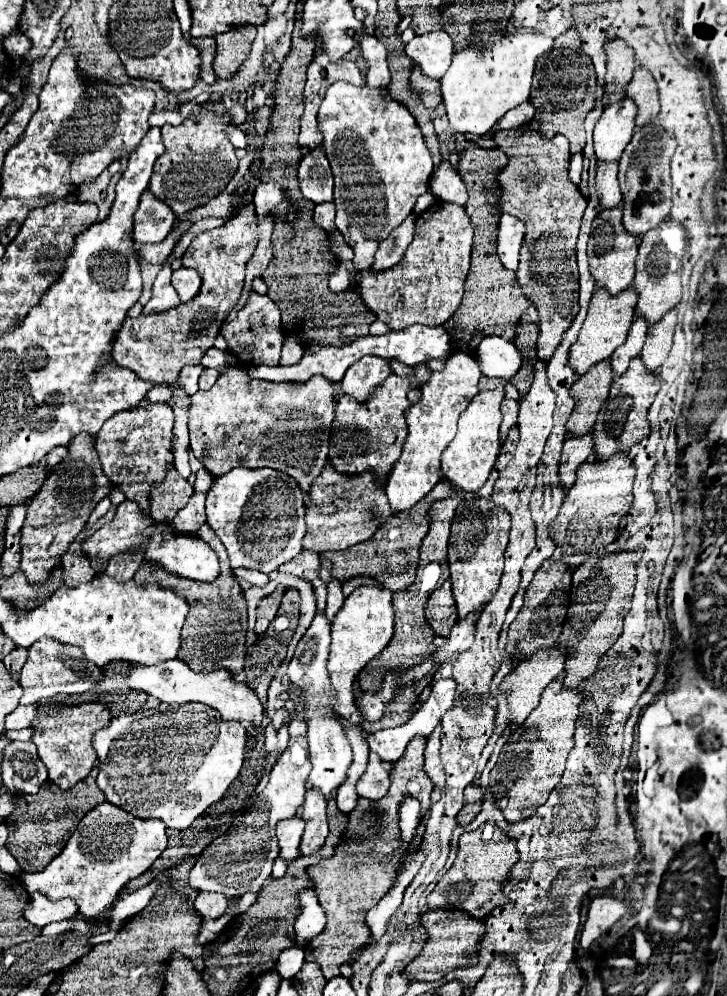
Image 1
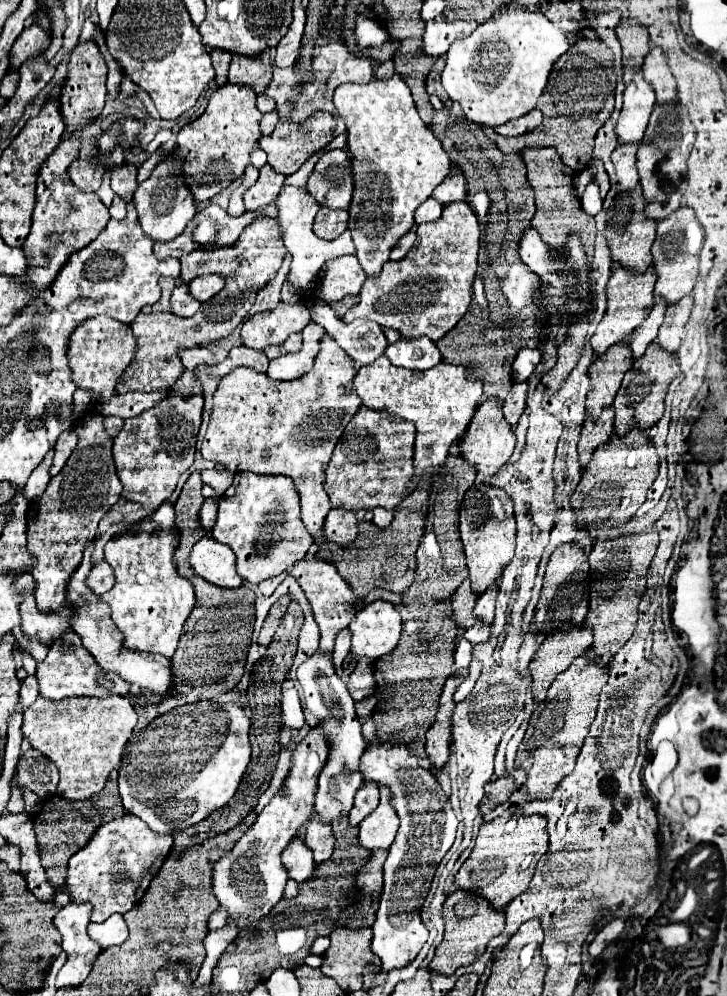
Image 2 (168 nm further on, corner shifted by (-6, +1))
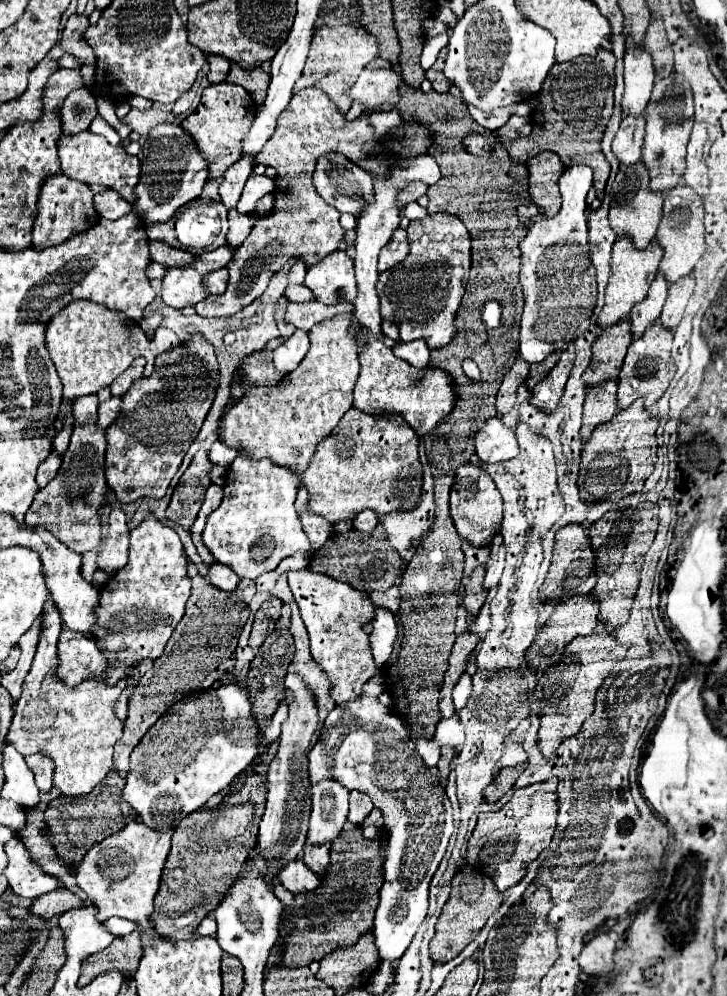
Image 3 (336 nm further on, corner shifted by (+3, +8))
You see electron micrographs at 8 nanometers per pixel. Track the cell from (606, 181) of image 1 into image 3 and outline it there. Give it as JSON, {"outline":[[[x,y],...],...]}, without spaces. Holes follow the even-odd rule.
{"outline":[[[627,115],[621,121],[621,127],[613,139],[613,153],[615,157],[625,163],[637,163],[641,157],[641,147],[645,139],[645,117],[633,117]]]}

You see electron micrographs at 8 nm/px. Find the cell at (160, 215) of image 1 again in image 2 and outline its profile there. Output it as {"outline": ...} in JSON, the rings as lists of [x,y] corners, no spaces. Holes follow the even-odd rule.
{"outline":[[[166,154],[164,160],[154,168],[152,176],[138,186],[134,194],[134,204],[138,210],[138,220],[142,230],[154,242],[170,242],[174,236],[182,234],[186,224],[196,214],[196,202],[192,200],[192,194],[180,176],[180,164],[172,158],[172,154]]]}

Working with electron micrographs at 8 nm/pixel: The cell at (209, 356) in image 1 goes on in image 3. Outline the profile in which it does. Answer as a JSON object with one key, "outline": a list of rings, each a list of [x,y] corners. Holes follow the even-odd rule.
{"outline":[[[71,301],[47,323],[45,335],[49,355],[63,383],[63,405],[57,417],[57,429],[63,427],[67,403],[73,403],[81,395],[93,395],[101,387],[111,385],[111,381],[119,377],[137,357],[145,357],[151,367],[153,359],[159,353],[171,351],[179,345],[177,335],[171,329],[159,327],[155,331],[155,337],[147,339],[133,319],[93,301]]]}

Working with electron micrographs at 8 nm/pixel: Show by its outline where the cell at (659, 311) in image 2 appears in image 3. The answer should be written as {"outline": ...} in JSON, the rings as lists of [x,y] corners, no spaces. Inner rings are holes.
{"outline":[[[657,273],[655,281],[649,287],[647,297],[641,303],[637,303],[633,307],[633,311],[631,311],[633,337],[639,337],[653,321],[659,319],[663,303],[665,303],[665,297],[667,297],[667,287],[669,287],[669,283],[665,281],[665,277]]]}

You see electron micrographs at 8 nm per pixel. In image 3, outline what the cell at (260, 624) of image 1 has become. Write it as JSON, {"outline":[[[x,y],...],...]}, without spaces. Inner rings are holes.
{"outline":[[[269,597],[255,613],[255,621],[253,621],[251,637],[249,637],[249,647],[261,647],[261,643],[273,633],[279,615],[281,615],[281,599]]]}

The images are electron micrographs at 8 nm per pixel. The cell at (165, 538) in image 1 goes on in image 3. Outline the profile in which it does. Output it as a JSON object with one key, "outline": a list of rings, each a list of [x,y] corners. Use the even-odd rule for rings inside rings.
{"outline":[[[213,563],[211,567],[209,567],[209,579],[211,579],[211,583],[215,585],[215,587],[219,587],[219,589],[223,589],[223,591],[233,591],[233,589],[237,589],[237,585],[239,585],[239,575],[233,571],[233,569],[229,569],[229,567],[225,567],[225,565],[221,565],[221,563]]]}

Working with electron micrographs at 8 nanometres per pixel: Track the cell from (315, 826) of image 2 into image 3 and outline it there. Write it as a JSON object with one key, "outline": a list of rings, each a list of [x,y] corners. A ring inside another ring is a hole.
{"outline":[[[307,845],[303,861],[315,875],[323,877],[329,865],[329,847],[327,845]]]}

